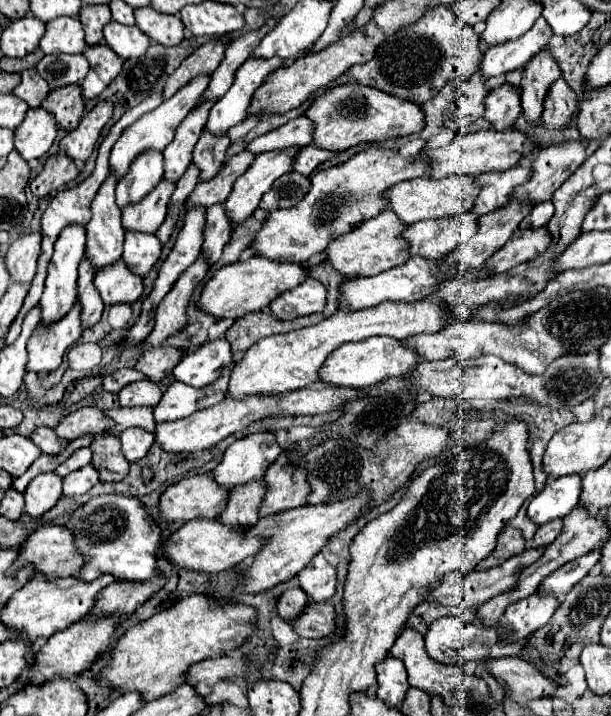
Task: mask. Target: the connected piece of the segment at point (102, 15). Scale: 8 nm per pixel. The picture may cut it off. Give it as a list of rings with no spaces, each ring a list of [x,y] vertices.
[[[84,5],[80,11],[80,21],[86,31],[86,43],[98,45],[102,43],[102,29],[112,21],[108,5]]]

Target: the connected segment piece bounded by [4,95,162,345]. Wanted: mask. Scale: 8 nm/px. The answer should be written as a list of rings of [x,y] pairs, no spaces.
[[[150,95],[148,99],[144,99],[144,103],[140,103],[140,105],[132,107],[130,111],[126,111],[126,113],[124,113],[124,115],[122,115],[114,125],[112,125],[112,129],[110,129],[108,137],[102,141],[102,145],[100,145],[100,149],[98,149],[98,159],[96,159],[96,167],[94,167],[92,175],[90,175],[84,183],[80,183],[80,185],[76,185],[76,187],[72,187],[72,189],[64,189],[64,191],[60,191],[60,193],[50,201],[48,209],[46,209],[46,211],[44,211],[44,215],[42,215],[42,253],[40,253],[40,259],[38,259],[38,271],[36,271],[36,277],[34,277],[34,281],[32,281],[32,287],[30,287],[30,291],[28,291],[26,299],[24,299],[22,311],[18,313],[16,321],[10,325],[10,331],[8,331],[6,339],[4,339],[4,343],[6,343],[6,345],[8,345],[8,343],[14,343],[14,339],[20,335],[20,327],[22,327],[22,321],[24,321],[26,313],[28,313],[32,307],[36,307],[36,305],[38,305],[38,301],[40,301],[40,297],[42,297],[44,279],[46,279],[46,269],[48,269],[48,263],[50,263],[50,257],[52,257],[52,247],[54,247],[54,241],[58,239],[58,235],[62,233],[62,229],[64,229],[64,227],[68,227],[68,225],[82,225],[82,227],[84,227],[84,225],[88,225],[88,221],[90,221],[90,217],[92,217],[92,213],[90,213],[90,203],[92,203],[94,195],[98,193],[98,189],[100,189],[102,181],[108,177],[108,155],[110,155],[112,145],[116,143],[116,139],[120,137],[120,133],[122,133],[128,125],[132,125],[132,123],[134,123],[136,119],[140,119],[144,113],[148,113],[148,111],[156,109],[160,103],[162,103],[162,97],[160,97],[160,95]]]

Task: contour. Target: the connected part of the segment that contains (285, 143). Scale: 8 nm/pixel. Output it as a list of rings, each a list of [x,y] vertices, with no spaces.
[[[302,115],[286,125],[256,137],[252,143],[248,143],[246,151],[258,155],[264,151],[276,151],[276,149],[288,149],[288,147],[304,147],[312,143],[312,123]]]

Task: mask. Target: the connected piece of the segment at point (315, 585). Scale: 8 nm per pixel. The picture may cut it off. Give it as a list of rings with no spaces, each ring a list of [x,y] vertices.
[[[318,553],[312,563],[298,573],[298,579],[300,587],[312,597],[314,603],[326,603],[336,593],[336,569],[326,563],[322,553]]]

